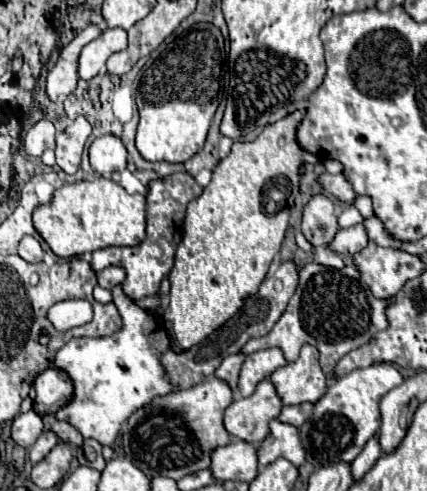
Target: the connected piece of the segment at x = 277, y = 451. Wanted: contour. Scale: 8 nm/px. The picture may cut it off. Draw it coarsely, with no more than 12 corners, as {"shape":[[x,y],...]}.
{"shape":[[278,419],[258,445],[262,467],[278,457],[304,463],[298,429]]}

